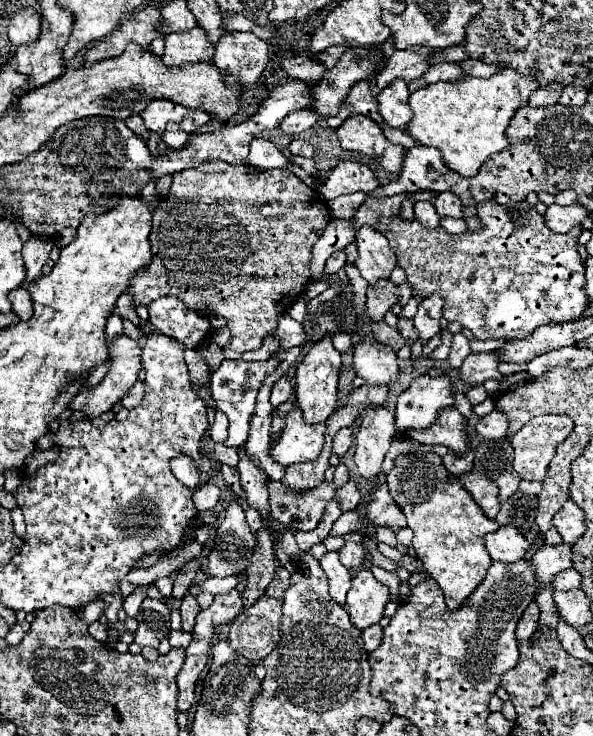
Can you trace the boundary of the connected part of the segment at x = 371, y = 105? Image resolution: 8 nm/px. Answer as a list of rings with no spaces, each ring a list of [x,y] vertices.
[[[358,81],[356,85],[352,85],[350,93],[346,95],[346,99],[342,101],[340,113],[336,117],[328,117],[328,127],[336,129],[340,123],[344,123],[350,115],[366,115],[372,121],[382,121],[380,113],[378,113],[378,101],[376,97],[372,97],[368,81]]]

